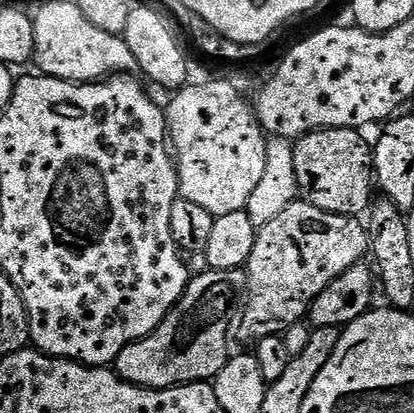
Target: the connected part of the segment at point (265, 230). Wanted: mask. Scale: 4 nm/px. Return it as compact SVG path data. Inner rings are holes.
M298 201L283 209L275 221L260 228L247 264L247 298L239 319L242 333L250 341L256 341L281 335L302 322L309 314L313 298L366 258L370 232L361 222L360 218L327 213L315 209L315 205Z

